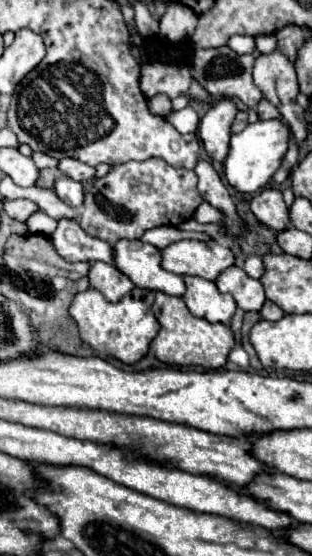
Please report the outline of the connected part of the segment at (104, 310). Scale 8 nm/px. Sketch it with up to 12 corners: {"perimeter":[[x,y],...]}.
{"perimeter":[[89,288],[69,314],[81,340],[123,364],[159,332],[153,290],[117,304]]}

